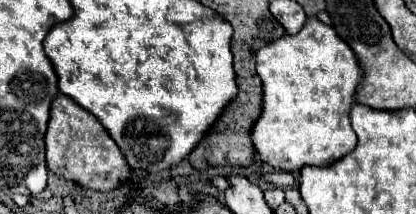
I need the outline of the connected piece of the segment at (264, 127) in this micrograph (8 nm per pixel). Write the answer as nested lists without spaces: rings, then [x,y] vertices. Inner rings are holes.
[[[308,16],[296,34],[286,34],[256,52],[256,72],[264,86],[264,106],[258,122],[252,126],[252,142],[260,158],[276,170],[296,174],[304,166],[330,166],[356,148],[356,134],[350,126],[350,108],[356,102],[356,86],[362,80],[362,68],[354,50],[334,32],[332,26]]]

